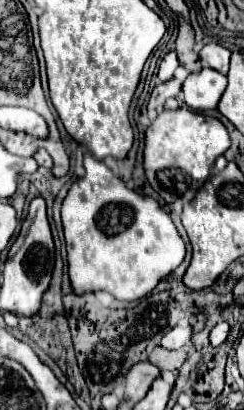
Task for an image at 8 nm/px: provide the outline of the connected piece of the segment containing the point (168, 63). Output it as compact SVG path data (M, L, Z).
M170 51L170 53L162 59L162 63L160 63L158 79L160 79L160 81L168 81L168 79L174 75L174 69L176 69L176 67L178 67L176 55L174 55L174 51Z

